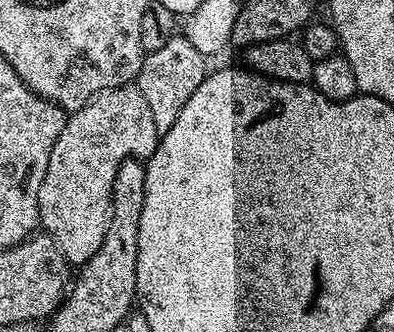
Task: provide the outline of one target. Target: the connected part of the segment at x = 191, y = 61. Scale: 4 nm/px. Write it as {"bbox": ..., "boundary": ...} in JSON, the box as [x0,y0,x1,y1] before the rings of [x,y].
{"bbox":[135,33,207,135],"boundary":[[[174,33],[173,37],[163,44],[163,48],[155,48],[155,52],[146,54],[143,64],[137,73],[135,84],[139,92],[147,100],[147,105],[151,107],[151,117],[155,119],[155,128],[158,135],[165,134],[175,120],[179,120],[179,112],[183,112],[183,104],[191,100],[191,95],[199,84],[203,84],[207,73],[206,55],[199,53],[191,45],[191,40],[187,40],[184,33]]]}

